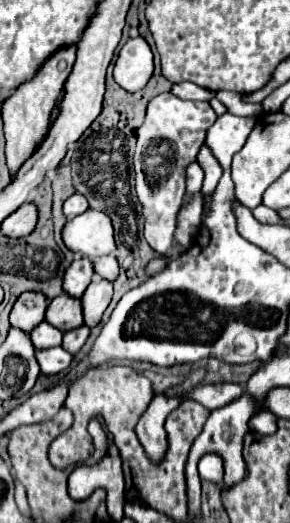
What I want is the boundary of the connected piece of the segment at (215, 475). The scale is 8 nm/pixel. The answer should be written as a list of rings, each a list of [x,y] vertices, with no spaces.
[[[206,453],[202,455],[198,463],[200,477],[206,481],[222,481],[222,457],[218,453]]]

